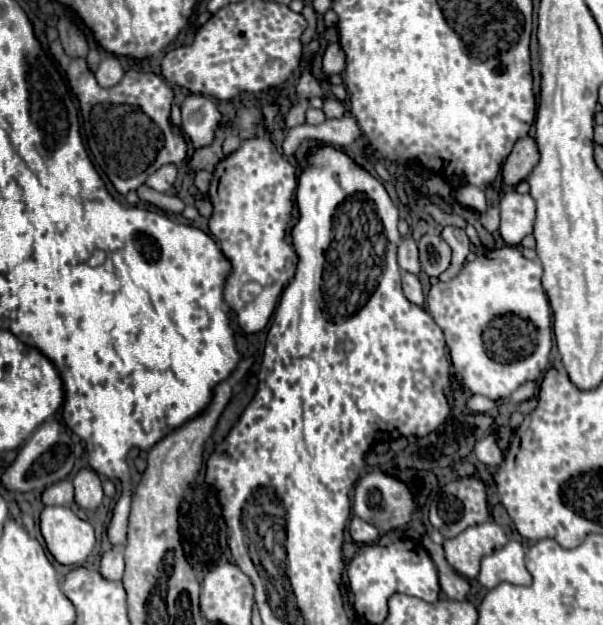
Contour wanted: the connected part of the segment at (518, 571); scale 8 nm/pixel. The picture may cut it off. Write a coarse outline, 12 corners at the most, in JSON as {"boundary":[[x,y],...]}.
{"boundary":[[509,541],[483,557],[477,581],[529,585],[523,545]]}

